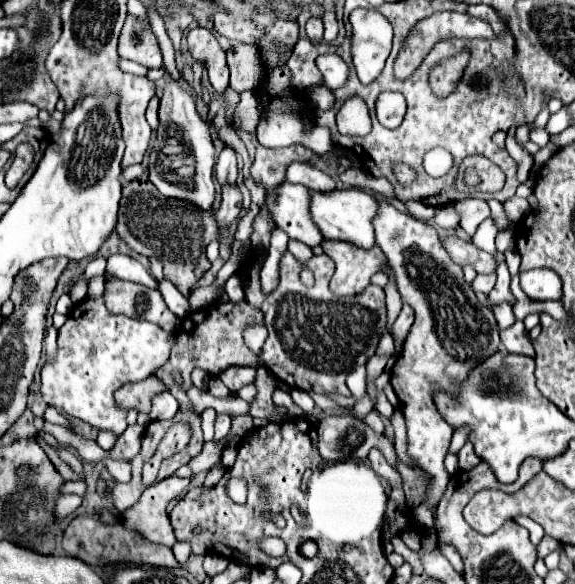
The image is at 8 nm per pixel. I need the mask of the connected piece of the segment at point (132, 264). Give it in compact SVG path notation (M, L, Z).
M113 254L113 256L109 256L107 270L115 278L137 282L137 284L143 284L147 288L157 288L157 280L151 276L151 272L141 262L137 262L131 256L125 256L125 254Z

